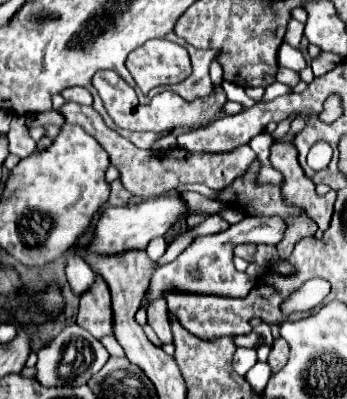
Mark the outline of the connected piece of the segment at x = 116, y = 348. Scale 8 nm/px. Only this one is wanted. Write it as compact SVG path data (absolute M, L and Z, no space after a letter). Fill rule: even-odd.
M114 335L106 336L106 337L102 338L101 343L106 348L106 350L108 351L110 356L116 356L116 357L125 356L124 349L117 342Z

